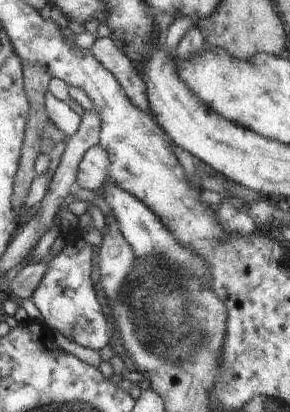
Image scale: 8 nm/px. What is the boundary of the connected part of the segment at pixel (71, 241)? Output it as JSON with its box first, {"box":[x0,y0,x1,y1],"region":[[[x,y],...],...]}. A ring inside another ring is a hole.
{"box":[30,230,114,351],"region":[[[74,230],[67,233],[64,248],[48,263],[47,271],[30,300],[36,305],[48,327],[56,329],[76,345],[100,351],[110,344],[114,327],[110,318],[102,312],[102,305],[98,302],[98,295],[92,285],[93,251],[93,247]]]}

